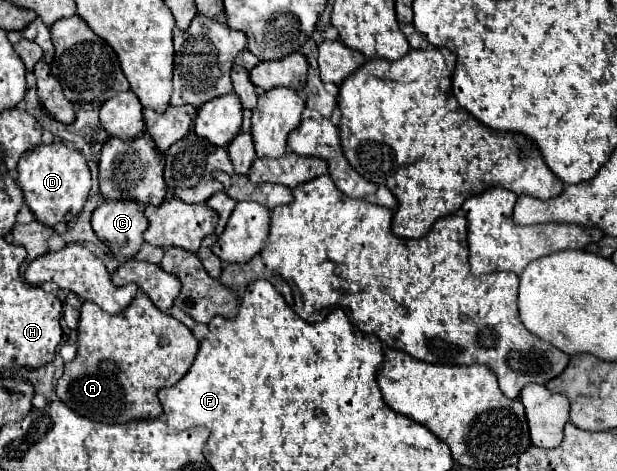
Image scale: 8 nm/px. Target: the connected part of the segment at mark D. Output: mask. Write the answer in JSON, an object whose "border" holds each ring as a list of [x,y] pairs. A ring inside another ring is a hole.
{"border":[[[65,143],[37,145],[19,159],[17,185],[23,191],[25,203],[35,213],[37,221],[41,221],[47,227],[53,227],[57,223],[69,223],[81,213],[89,197],[91,173],[85,157],[69,149]]]}

